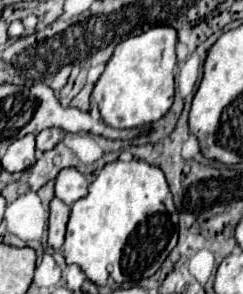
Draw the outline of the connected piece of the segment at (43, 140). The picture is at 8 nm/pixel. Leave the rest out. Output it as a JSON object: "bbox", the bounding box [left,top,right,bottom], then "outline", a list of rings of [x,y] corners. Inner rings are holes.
{"bbox":[37,128,61,152],"outline":[[[47,128],[37,134],[37,150],[47,152],[53,150],[61,142],[61,130],[59,128]]]}

